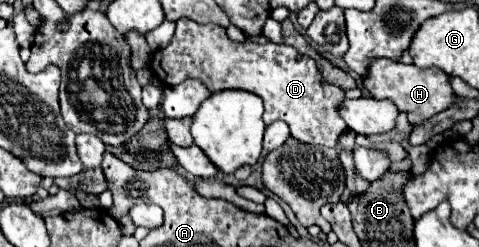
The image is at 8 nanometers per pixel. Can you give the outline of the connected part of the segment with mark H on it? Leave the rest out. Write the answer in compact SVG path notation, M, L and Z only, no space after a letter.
M386 58L372 60L362 84L374 98L390 98L398 110L410 116L412 124L424 124L434 114L446 110L454 98L448 74L440 72L440 68L416 68L414 64L402 64Z

